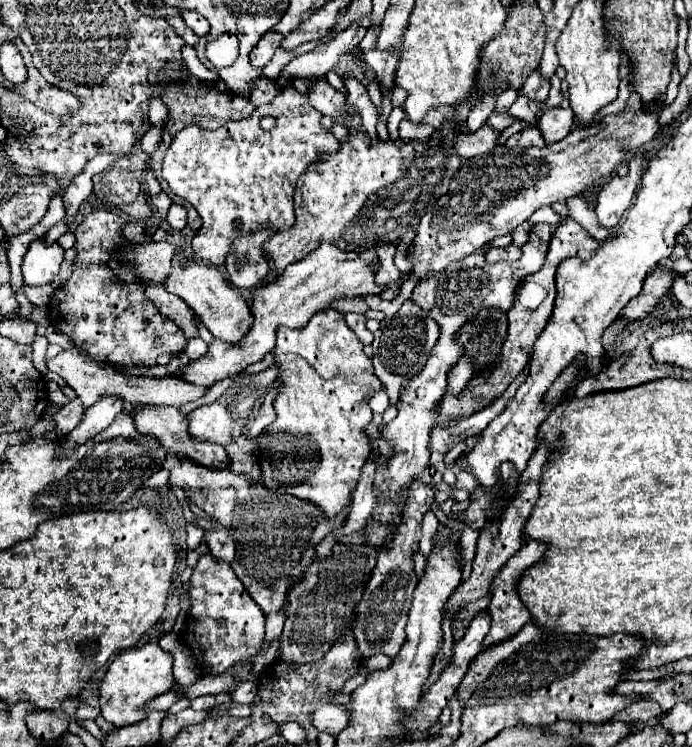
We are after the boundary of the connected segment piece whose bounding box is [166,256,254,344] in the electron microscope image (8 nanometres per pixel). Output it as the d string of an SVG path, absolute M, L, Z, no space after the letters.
M174 256L172 272L166 278L166 288L168 288L168 292L180 296L196 312L196 316L202 320L202 324L214 334L214 338L218 338L222 342L242 344L242 340L246 338L246 334L250 332L250 328L254 324L250 306L246 304L244 296L230 286L226 276L212 266L190 262L188 256L184 256L184 258Z

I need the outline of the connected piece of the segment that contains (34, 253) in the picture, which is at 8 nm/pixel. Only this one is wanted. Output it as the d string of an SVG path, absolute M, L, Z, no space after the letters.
M36 240L24 256L22 276L26 286L42 286L52 284L58 268L64 260L64 248L60 244L46 246L44 240Z

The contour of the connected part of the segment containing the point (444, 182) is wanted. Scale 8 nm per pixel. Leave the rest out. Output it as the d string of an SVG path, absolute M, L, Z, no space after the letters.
M446 122L438 132L434 132L434 136L426 144L378 142L376 146L370 146L364 132L350 132L350 142L340 148L334 160L314 164L314 168L308 168L308 172L298 178L298 186L294 192L294 228L290 228L290 232L276 232L274 236L270 236L264 242L264 254L276 252L274 258L278 258L284 266L288 258L300 260L320 242L330 242L342 250L368 250L376 248L378 242L398 240L404 232L414 230L420 224L422 216L436 204L440 196L444 196L450 178L460 168L460 158L452 150L454 136L454 122Z

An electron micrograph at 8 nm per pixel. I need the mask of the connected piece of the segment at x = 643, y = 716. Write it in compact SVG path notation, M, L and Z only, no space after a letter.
M640 700L640 702L630 704L622 712L614 714L612 720L614 722L620 720L620 722L626 722L626 724L632 724L632 722L648 722L648 720L660 718L660 716L662 716L662 708L658 704L654 704L654 700Z

